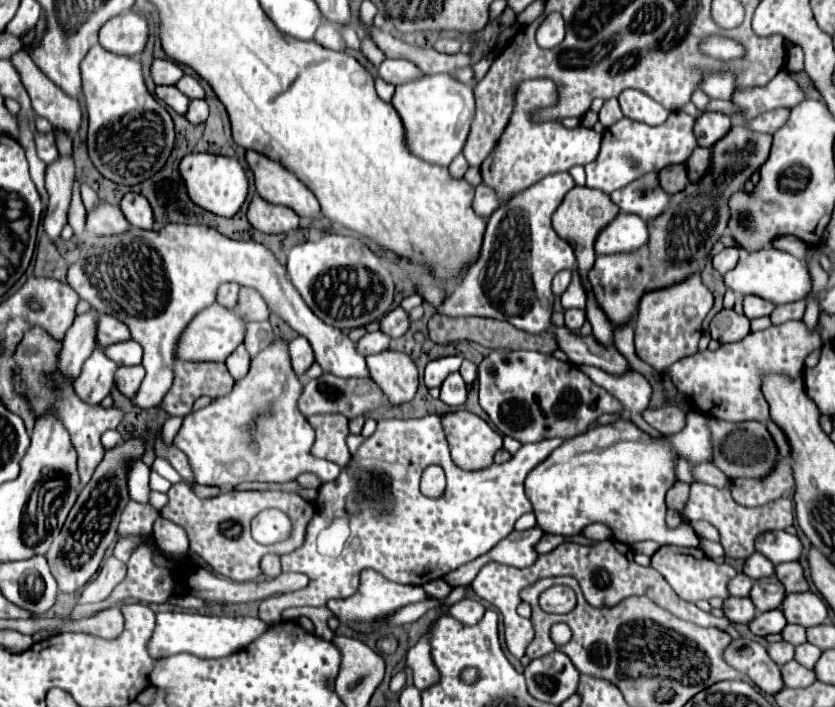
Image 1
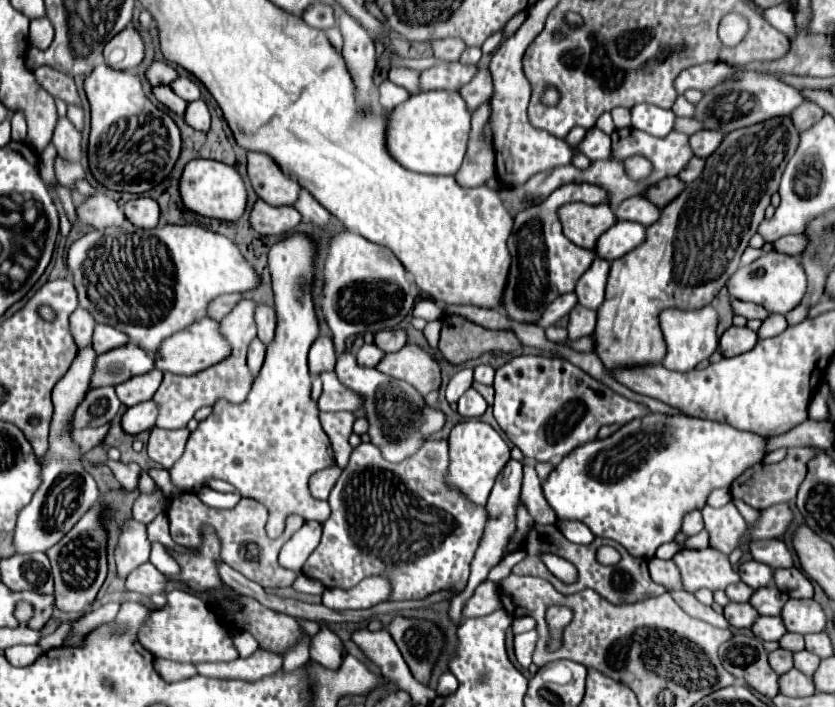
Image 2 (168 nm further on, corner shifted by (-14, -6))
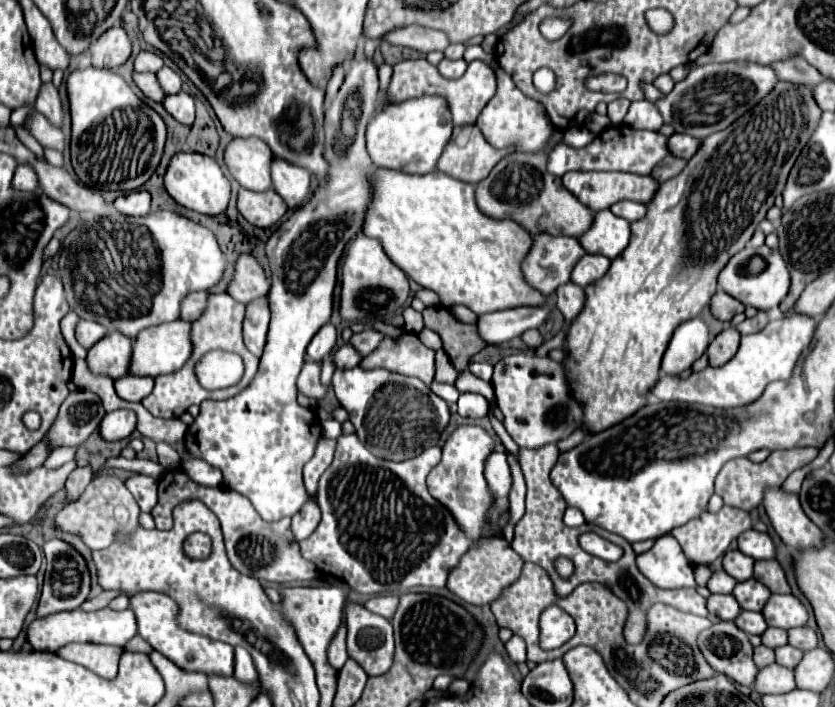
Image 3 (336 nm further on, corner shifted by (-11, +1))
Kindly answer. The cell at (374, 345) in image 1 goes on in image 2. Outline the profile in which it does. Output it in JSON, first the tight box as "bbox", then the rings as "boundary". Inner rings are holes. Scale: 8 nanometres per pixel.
{"bbox":[359,345,385,367],"boundary":[[[363,345],[361,349],[359,349],[359,365],[365,365],[365,367],[375,367],[381,359],[383,359],[385,355],[383,355],[383,351],[377,347],[377,345]]]}

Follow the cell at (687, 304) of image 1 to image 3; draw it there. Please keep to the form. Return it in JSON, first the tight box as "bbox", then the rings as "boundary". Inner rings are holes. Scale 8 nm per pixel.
{"bbox":[662,318,710,374],"boundary":[[[700,318],[680,324],[662,358],[662,372],[680,374],[688,370],[706,352],[708,344],[710,344],[708,328]]]}

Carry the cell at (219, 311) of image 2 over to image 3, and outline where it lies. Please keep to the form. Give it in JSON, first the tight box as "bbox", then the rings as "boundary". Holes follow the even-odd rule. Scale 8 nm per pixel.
{"bbox":[180,292,208,322],"boundary":[[[208,292],[188,294],[188,298],[184,298],[184,302],[180,302],[180,320],[184,320],[184,322],[196,320],[202,314],[202,310],[206,308],[206,300],[208,300]]]}

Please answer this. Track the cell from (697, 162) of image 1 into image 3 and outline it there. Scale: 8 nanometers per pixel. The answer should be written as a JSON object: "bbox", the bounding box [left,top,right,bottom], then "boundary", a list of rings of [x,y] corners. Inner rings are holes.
{"bbox":[650,154,686,182],"boundary":[[[668,154],[668,158],[664,158],[664,162],[660,162],[660,166],[656,166],[656,170],[652,170],[650,176],[658,182],[666,182],[666,180],[674,178],[676,174],[680,174],[684,166],[686,166],[686,160]]]}

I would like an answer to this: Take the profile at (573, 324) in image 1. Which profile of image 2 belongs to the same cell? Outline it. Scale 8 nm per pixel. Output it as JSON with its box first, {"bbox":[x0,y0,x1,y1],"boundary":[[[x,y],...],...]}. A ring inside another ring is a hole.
{"bbox":[569,305,597,339],"boundary":[[[575,305],[575,309],[571,311],[569,315],[569,339],[579,339],[579,337],[585,337],[585,335],[593,335],[595,331],[595,319],[597,319],[597,313],[591,311],[591,309],[585,309],[583,305]]]}

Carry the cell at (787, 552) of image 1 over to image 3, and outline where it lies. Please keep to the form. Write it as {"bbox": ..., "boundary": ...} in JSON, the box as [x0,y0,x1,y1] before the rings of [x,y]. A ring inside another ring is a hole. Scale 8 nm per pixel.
{"bbox":[738,530,774,560],"boundary":[[[746,530],[738,538],[738,550],[742,554],[748,554],[754,560],[770,560],[774,558],[774,544],[768,534],[756,532],[756,530]]]}

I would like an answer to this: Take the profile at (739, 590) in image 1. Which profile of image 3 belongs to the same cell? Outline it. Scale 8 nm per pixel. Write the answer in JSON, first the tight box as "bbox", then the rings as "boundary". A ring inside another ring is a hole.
{"bbox":[706,570,736,594],"boundary":[[[716,570],[706,584],[706,588],[716,594],[730,594],[734,586],[736,586],[736,580],[732,576],[724,574],[724,570]]]}

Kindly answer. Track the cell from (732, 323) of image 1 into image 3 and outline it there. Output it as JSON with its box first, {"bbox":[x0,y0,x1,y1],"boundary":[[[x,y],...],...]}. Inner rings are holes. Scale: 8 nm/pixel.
{"bbox":[708,328,740,366],"boundary":[[[728,328],[720,332],[708,346],[708,366],[720,366],[726,364],[738,350],[740,346],[740,334],[736,334],[734,328]]]}

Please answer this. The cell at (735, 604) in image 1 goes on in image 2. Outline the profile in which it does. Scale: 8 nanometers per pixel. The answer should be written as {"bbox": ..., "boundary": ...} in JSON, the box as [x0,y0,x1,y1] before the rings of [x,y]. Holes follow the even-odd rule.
{"bbox":[723,603,759,629],"boundary":[[[729,603],[729,605],[725,607],[723,615],[725,615],[727,621],[729,621],[733,627],[737,627],[737,629],[741,629],[741,627],[751,627],[751,625],[757,621],[757,617],[759,617],[759,613],[753,609],[751,603]]]}

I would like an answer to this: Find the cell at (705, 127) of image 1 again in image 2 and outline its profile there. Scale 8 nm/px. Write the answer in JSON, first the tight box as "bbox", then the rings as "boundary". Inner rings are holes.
{"bbox":[691,131,725,159],"boundary":[[[699,131],[691,137],[691,149],[697,157],[703,157],[707,159],[723,141],[725,133],[715,133],[715,131]]]}

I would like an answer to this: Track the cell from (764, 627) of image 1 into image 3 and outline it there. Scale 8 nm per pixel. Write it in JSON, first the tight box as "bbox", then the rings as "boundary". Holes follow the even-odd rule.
{"bbox":[734,612,768,634],"boundary":[[[742,612],[736,616],[734,624],[740,626],[740,630],[744,630],[746,634],[762,634],[768,628],[768,624],[760,612]]]}

